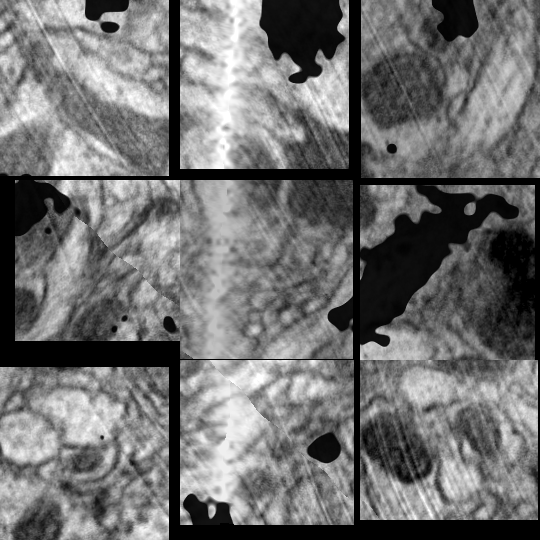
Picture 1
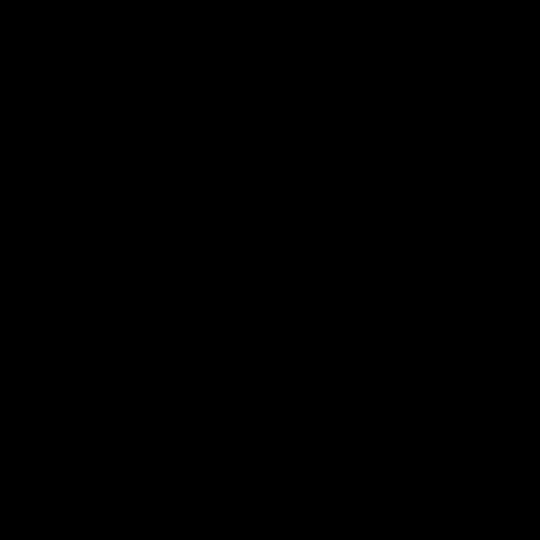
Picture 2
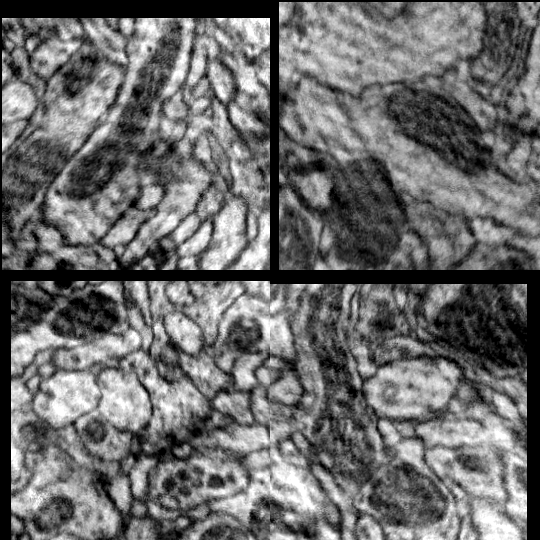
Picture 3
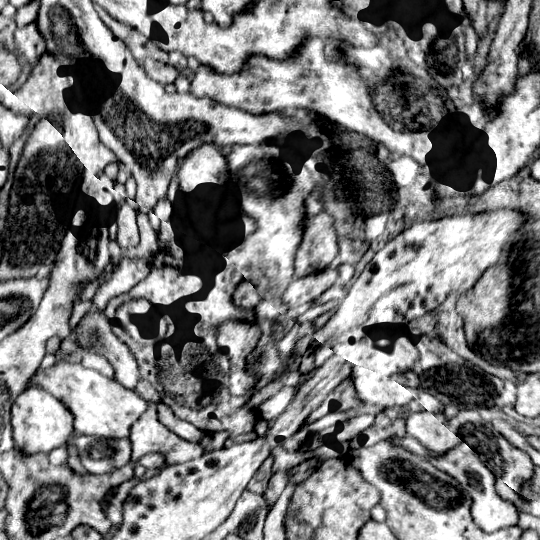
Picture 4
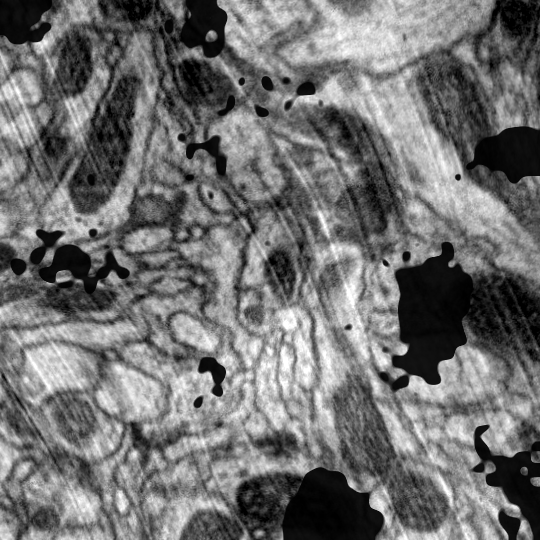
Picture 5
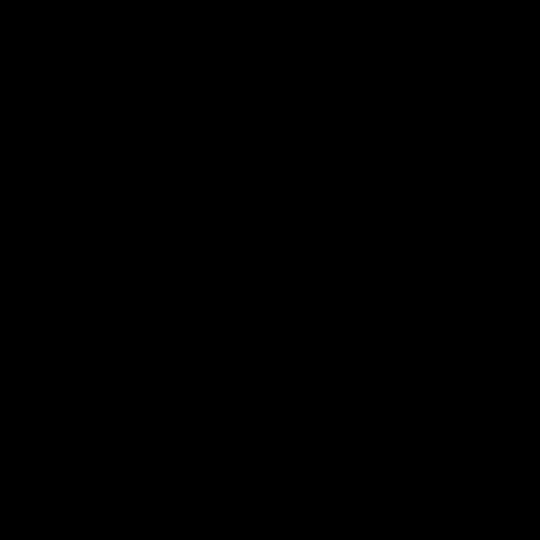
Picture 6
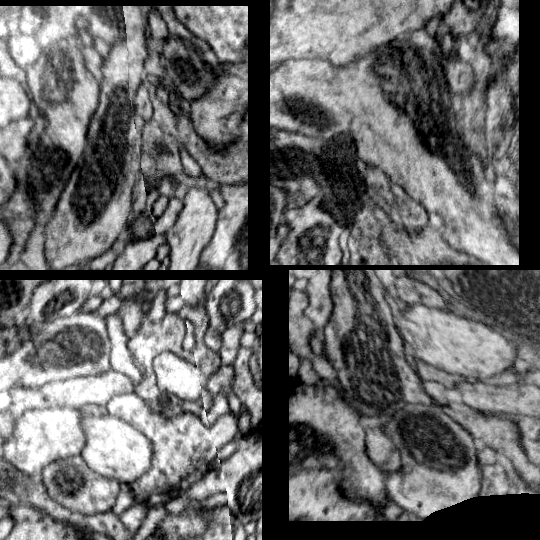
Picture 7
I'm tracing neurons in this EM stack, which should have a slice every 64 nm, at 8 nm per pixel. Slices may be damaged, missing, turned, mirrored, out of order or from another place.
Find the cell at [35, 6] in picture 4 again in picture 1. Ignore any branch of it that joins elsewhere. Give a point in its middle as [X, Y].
[7, 39]

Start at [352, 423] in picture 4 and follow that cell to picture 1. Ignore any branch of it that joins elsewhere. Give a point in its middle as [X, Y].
[306, 390]

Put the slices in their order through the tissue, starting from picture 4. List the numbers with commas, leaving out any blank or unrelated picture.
4, 1, 3, 7, 5

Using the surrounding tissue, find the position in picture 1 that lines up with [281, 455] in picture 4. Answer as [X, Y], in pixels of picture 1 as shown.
[264, 400]

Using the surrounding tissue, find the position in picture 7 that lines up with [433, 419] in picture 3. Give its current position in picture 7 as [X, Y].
[468, 381]

